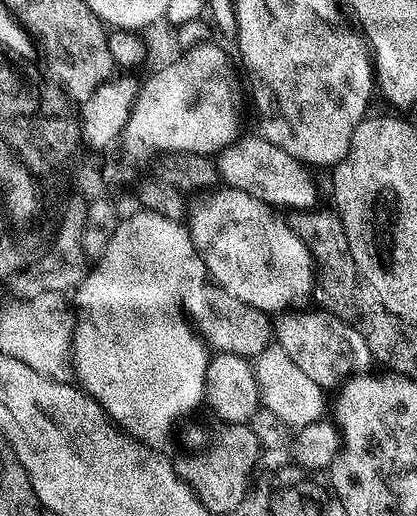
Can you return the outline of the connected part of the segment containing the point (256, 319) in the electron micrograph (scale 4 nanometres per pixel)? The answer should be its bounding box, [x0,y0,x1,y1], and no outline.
[186,284,273,360]

